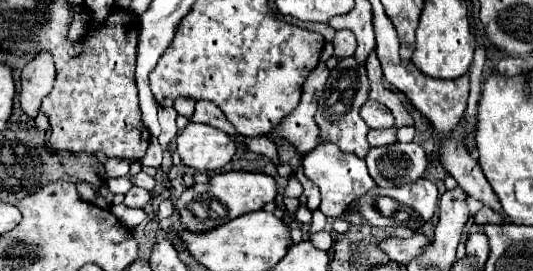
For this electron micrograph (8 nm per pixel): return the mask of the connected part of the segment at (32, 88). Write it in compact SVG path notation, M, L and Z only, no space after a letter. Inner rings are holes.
M39 53L21 71L21 109L29 117L37 117L41 101L55 83L55 65L49 53Z

